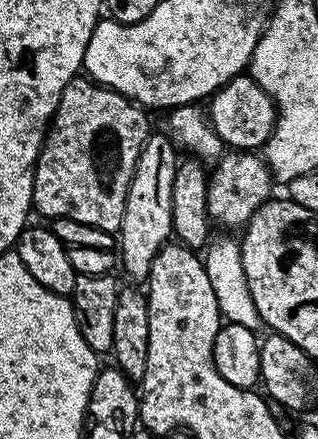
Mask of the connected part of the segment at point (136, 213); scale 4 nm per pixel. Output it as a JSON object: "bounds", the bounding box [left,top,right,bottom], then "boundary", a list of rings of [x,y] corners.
{"bounds":[119,134,179,282],"boundary":[[[151,134],[145,140],[145,145],[143,150],[139,154],[139,162],[135,166],[135,174],[131,178],[131,186],[127,190],[127,206],[123,210],[123,222],[121,223],[121,231],[119,233],[119,248],[121,244],[121,252],[119,251],[119,264],[123,269],[125,267],[125,272],[129,276],[134,276],[135,279],[141,280],[137,282],[148,281],[149,271],[151,270],[151,264],[155,262],[155,254],[159,254],[159,250],[165,247],[166,244],[170,243],[171,237],[173,236],[173,223],[171,222],[171,182],[175,182],[175,170],[177,169],[179,163],[179,152],[175,147],[172,140],[164,134]]]}

